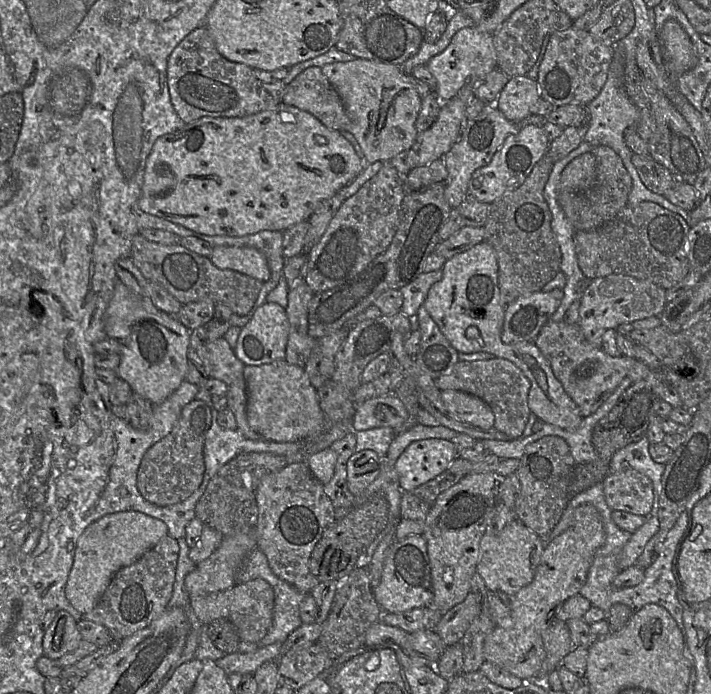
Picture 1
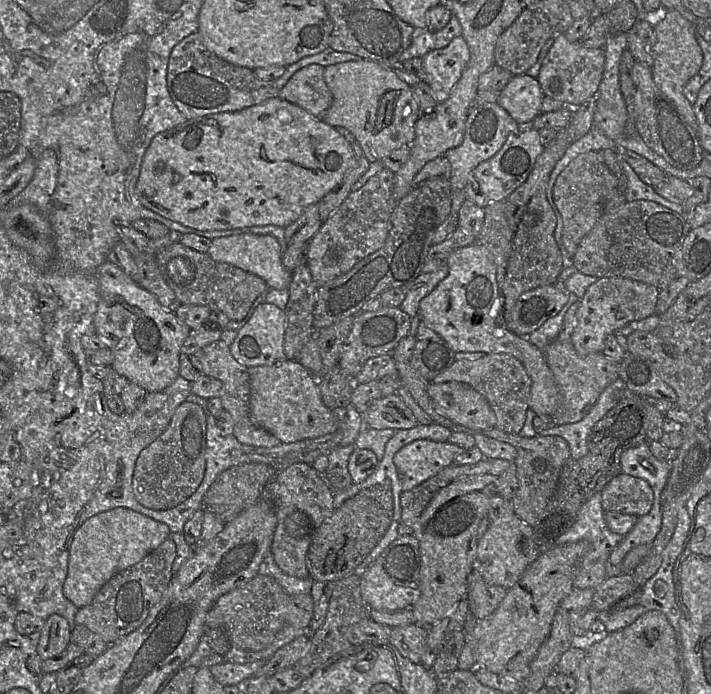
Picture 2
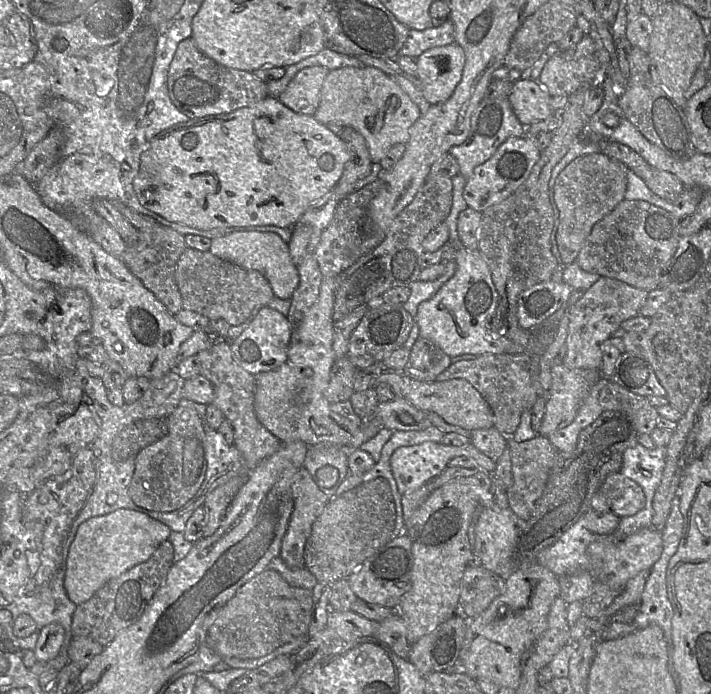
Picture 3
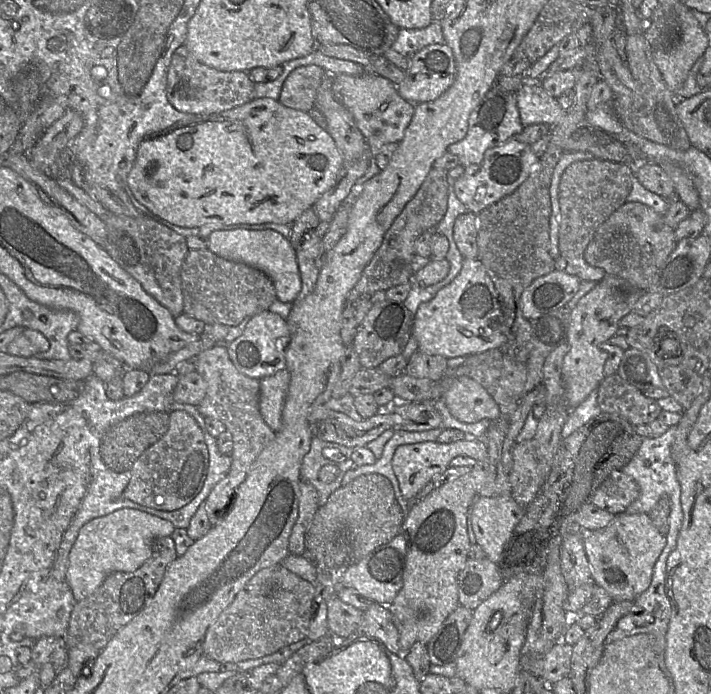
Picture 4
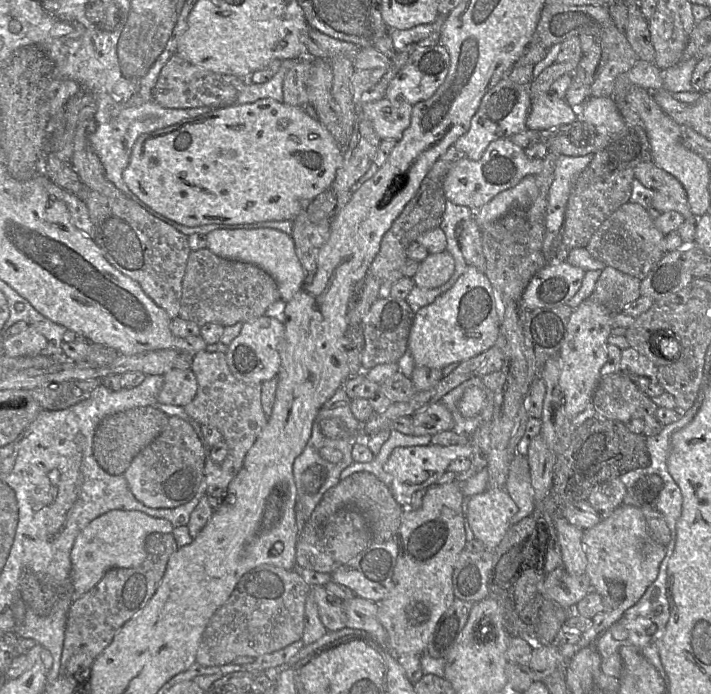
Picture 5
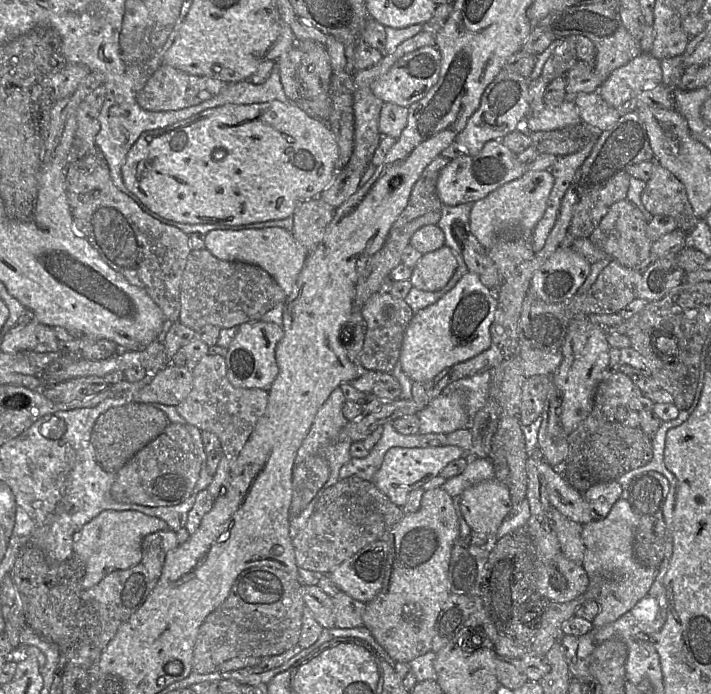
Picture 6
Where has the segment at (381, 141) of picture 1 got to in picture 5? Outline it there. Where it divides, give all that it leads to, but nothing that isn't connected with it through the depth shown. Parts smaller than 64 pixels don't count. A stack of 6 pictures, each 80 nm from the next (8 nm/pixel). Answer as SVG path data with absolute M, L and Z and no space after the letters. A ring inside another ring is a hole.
M384 97L363 105L363 113L381 140L399 141L410 125L412 108L406 101Z

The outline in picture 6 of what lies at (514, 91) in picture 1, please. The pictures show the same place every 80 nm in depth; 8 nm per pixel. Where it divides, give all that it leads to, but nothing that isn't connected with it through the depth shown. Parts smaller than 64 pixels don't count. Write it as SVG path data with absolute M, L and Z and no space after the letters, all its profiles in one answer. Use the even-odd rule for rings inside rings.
M573 99L561 104L546 105L538 114L527 117L527 132L551 131L582 123L578 107Z

